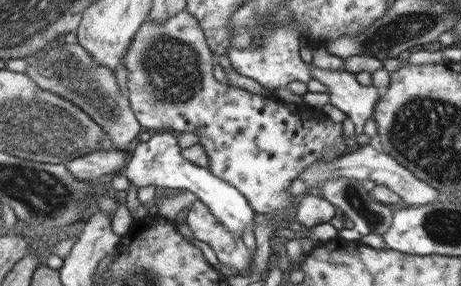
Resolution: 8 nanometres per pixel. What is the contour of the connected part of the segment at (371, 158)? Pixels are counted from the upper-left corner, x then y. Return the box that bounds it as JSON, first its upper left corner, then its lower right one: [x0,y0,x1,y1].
[299,144,442,208]

